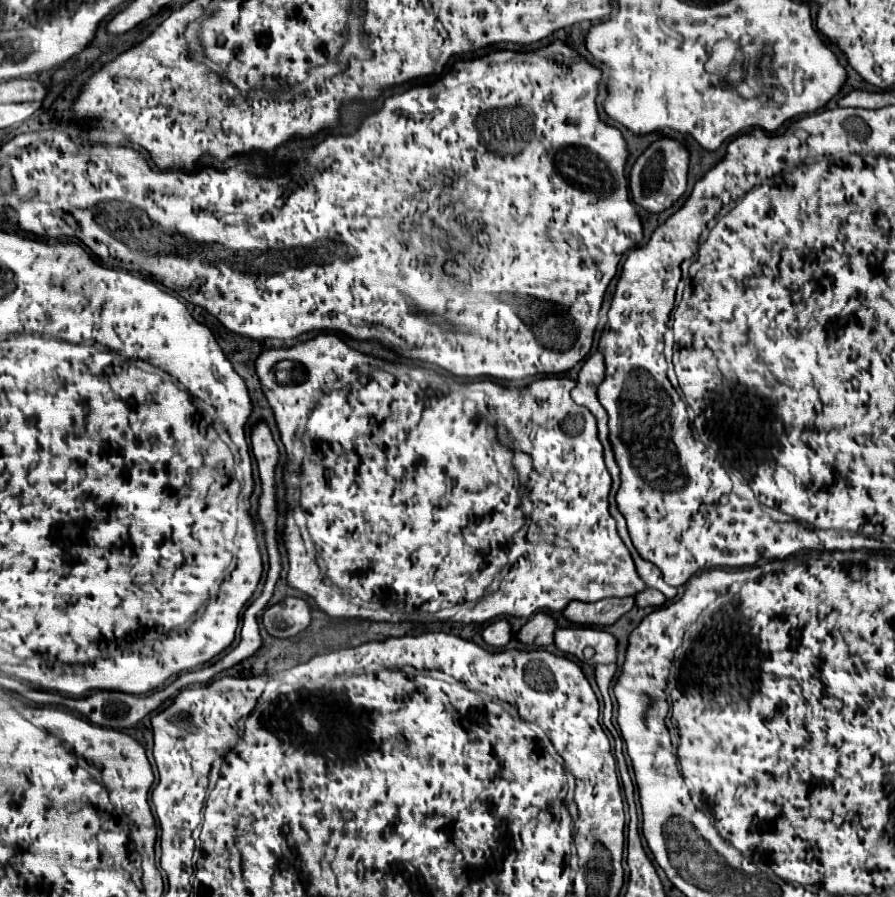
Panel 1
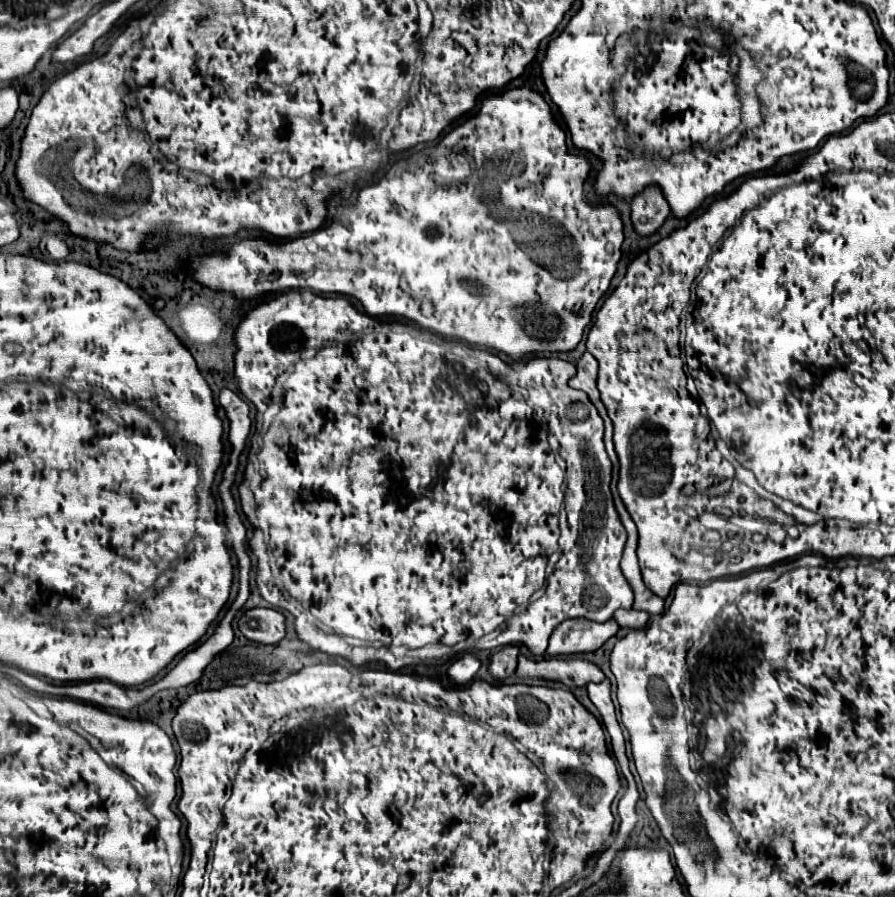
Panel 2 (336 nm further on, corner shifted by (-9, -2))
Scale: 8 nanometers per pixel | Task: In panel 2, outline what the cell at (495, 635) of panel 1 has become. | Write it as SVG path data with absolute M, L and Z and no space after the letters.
M466 653L466 655L462 655L460 659L456 659L452 665L450 665L450 669L448 669L448 677L454 681L454 683L458 683L458 685L466 685L466 683L470 683L474 677L476 677L476 671L480 669L480 659L476 657L476 655L472 655L472 653Z

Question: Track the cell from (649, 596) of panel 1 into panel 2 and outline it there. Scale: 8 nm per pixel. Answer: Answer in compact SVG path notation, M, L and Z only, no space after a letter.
M618 609L614 613L614 619L618 621L620 627L628 627L628 629L642 629L648 619L650 619L650 613L642 613L638 609Z

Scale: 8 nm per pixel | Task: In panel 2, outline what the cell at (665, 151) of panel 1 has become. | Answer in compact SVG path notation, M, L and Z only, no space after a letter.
M648 185L632 197L632 223L638 235L652 235L670 215L670 205L660 187Z

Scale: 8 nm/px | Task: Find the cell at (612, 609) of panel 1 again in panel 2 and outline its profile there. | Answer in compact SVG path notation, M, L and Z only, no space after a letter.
M574 619L562 621L558 629L554 629L550 637L550 645L546 649L548 655L570 655L570 653L586 653L602 647L610 637L618 633L618 623L614 619L606 623Z

